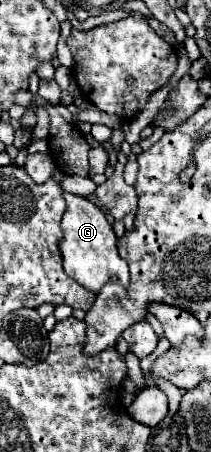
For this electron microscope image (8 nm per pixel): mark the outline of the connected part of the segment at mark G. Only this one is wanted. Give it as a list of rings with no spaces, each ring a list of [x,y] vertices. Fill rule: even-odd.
[[[63,193],[63,197],[67,203],[67,209],[61,219],[63,239],[59,243],[59,249],[61,249],[65,273],[73,277],[77,283],[81,283],[83,287],[89,287],[93,293],[97,293],[109,281],[111,275],[117,275],[123,285],[129,285],[127,263],[117,253],[117,237],[105,213],[95,203],[91,203],[89,199],[81,195]]]

